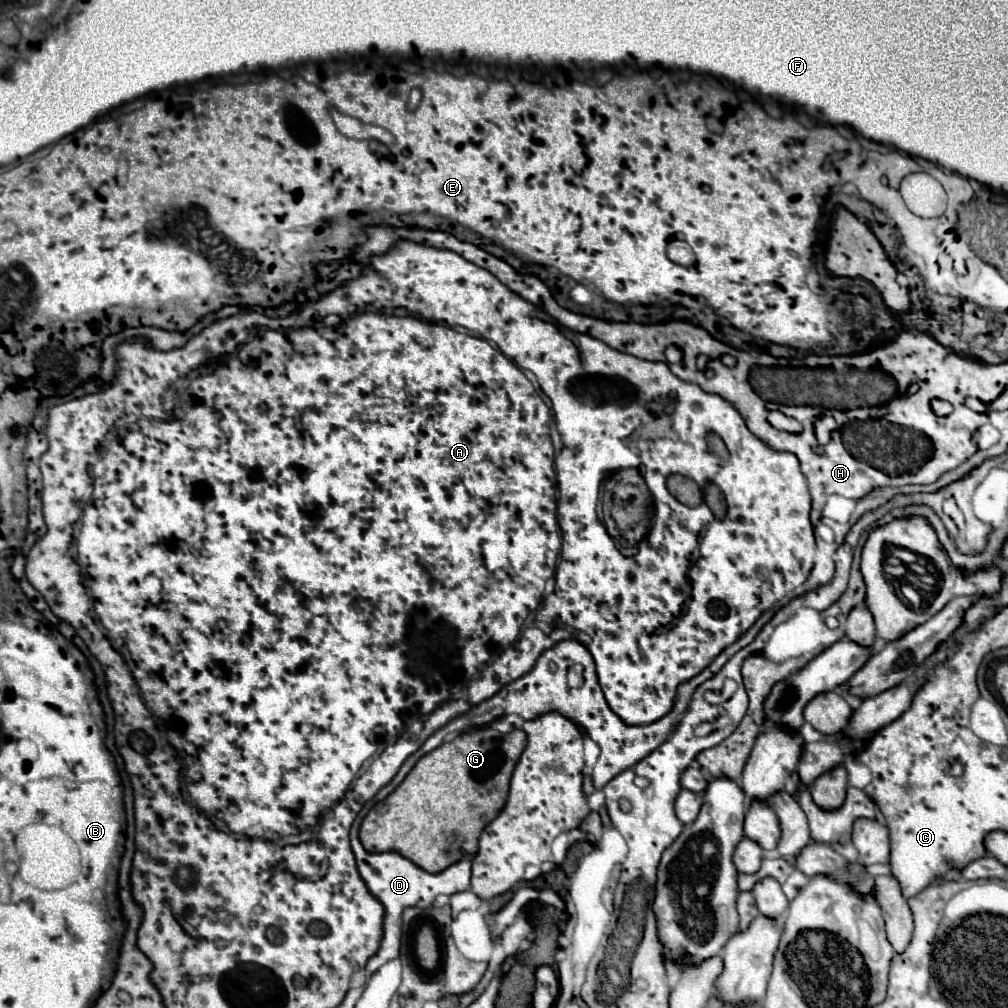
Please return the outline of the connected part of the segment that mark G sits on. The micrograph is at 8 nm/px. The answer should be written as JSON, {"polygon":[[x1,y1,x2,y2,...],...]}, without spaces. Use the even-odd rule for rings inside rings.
{"polygon":[[486,726,422,756,404,782,366,814,358,834,364,850,398,852,430,874,446,870,464,856,476,856,484,826,504,808,510,776,524,746,524,730,502,734]]}

